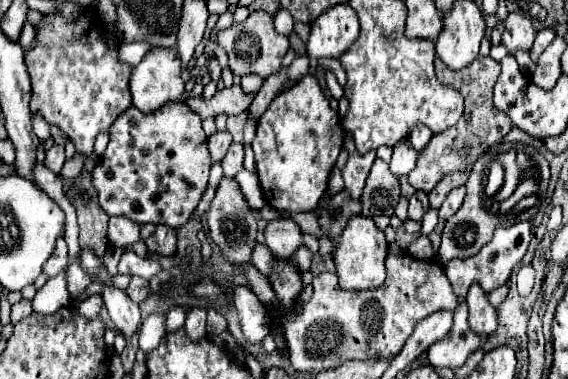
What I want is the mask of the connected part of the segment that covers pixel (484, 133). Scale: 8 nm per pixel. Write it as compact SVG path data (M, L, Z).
M436 56L436 76L440 76L440 80L444 84L450 84L456 90L460 90L466 100L466 106L464 106L464 114L456 126L452 126L440 134L434 134L430 138L428 146L424 146L424 150L420 150L416 170L412 170L412 174L408 174L410 186L414 186L416 190L430 192L442 180L444 174L452 174L456 170L466 170L466 168L474 166L474 162L490 146L502 142L502 138L512 130L510 118L504 112L496 110L496 106L492 102L492 86L496 84L498 74L500 74L500 64L496 60L492 60L490 56L478 56L464 70L448 70L444 66L444 62Z

